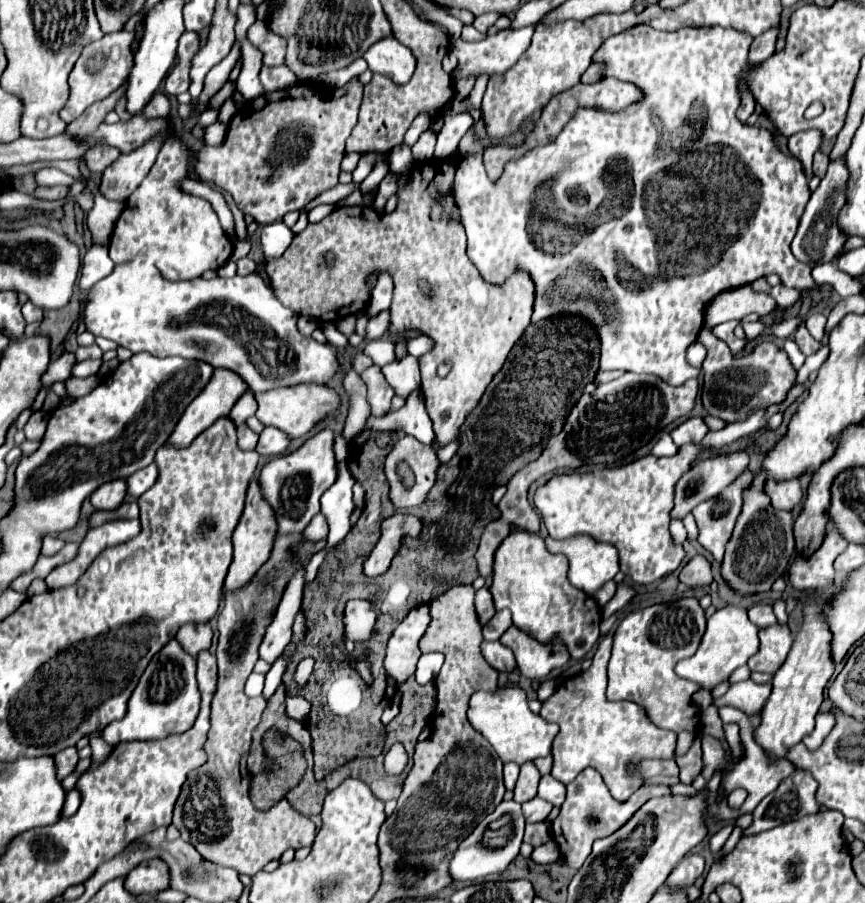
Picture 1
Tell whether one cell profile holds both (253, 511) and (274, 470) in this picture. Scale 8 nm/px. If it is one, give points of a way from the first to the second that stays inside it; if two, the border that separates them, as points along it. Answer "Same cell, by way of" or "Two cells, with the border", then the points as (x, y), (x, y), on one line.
Two cells, with the border (257, 477), (260, 485), (261, 497), (266, 502), (268, 502), (268, 504), (272, 507), (273, 513), (275, 514), (275, 519), (277, 522), (277, 537)

